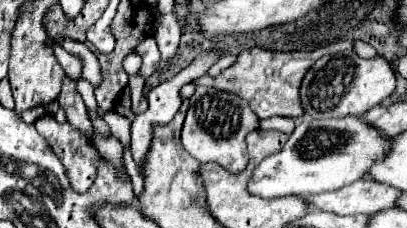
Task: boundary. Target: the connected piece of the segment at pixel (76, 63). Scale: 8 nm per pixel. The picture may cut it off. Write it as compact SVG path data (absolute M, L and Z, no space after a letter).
M55 44L55 46L53 46L53 52L55 52L55 56L57 56L57 60L59 60L59 64L63 66L63 70L65 70L65 74L67 74L67 76L71 76L71 78L81 78L83 60L81 60L79 56L65 52L59 44Z

